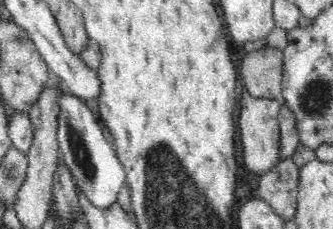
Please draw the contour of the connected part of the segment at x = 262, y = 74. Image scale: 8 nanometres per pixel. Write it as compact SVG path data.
M265 44L246 52L239 67L239 76L244 81L244 87L253 95L279 98L282 101L280 91L282 90L283 59L284 55L279 47L270 47Z

